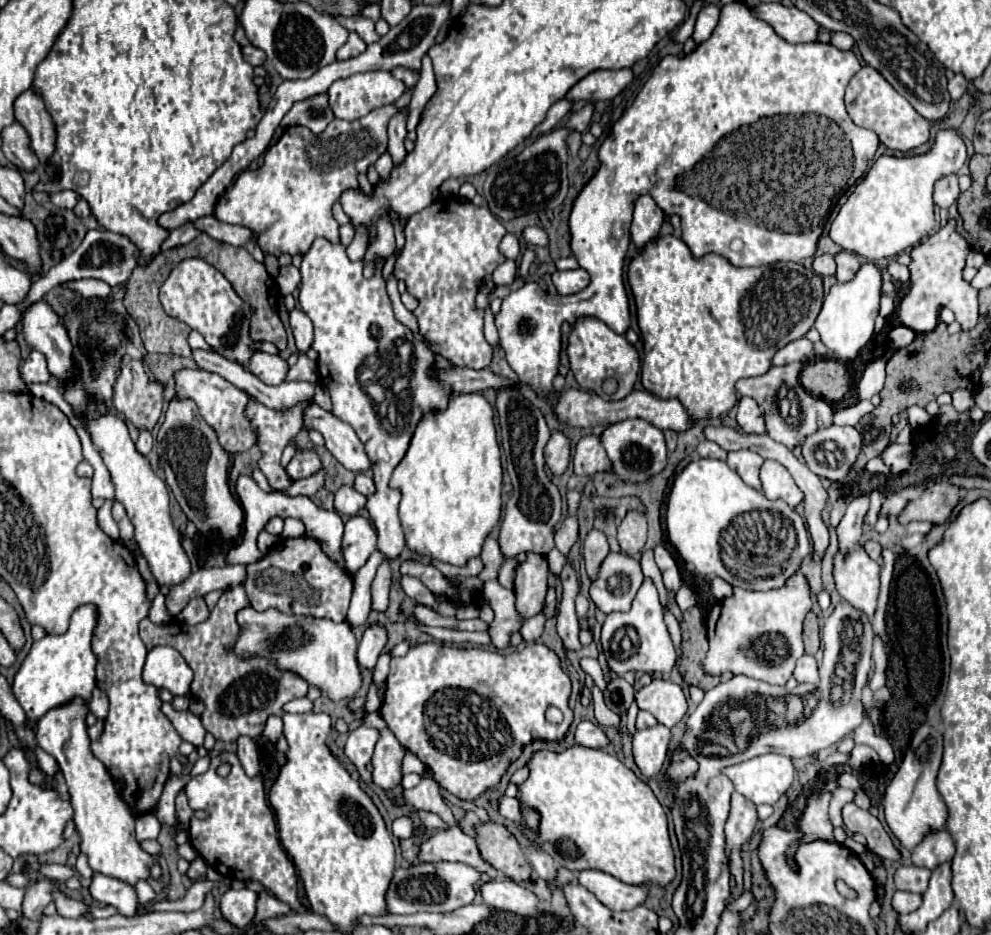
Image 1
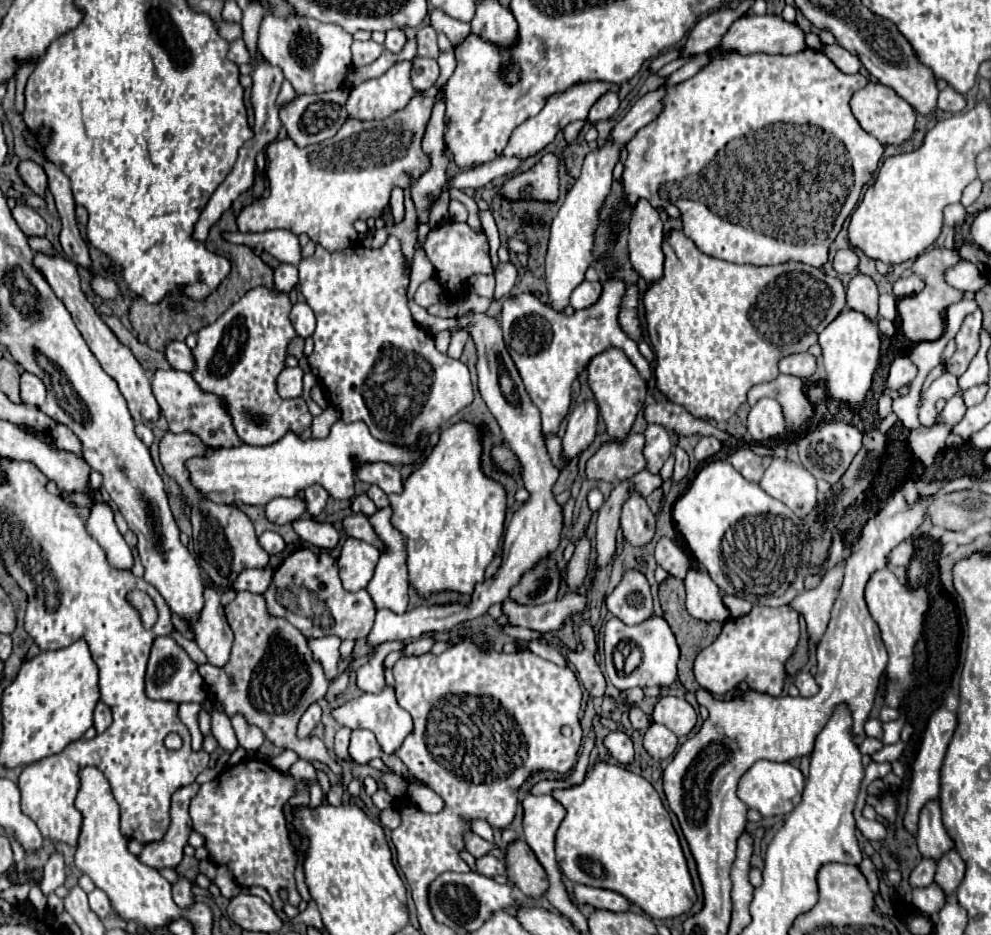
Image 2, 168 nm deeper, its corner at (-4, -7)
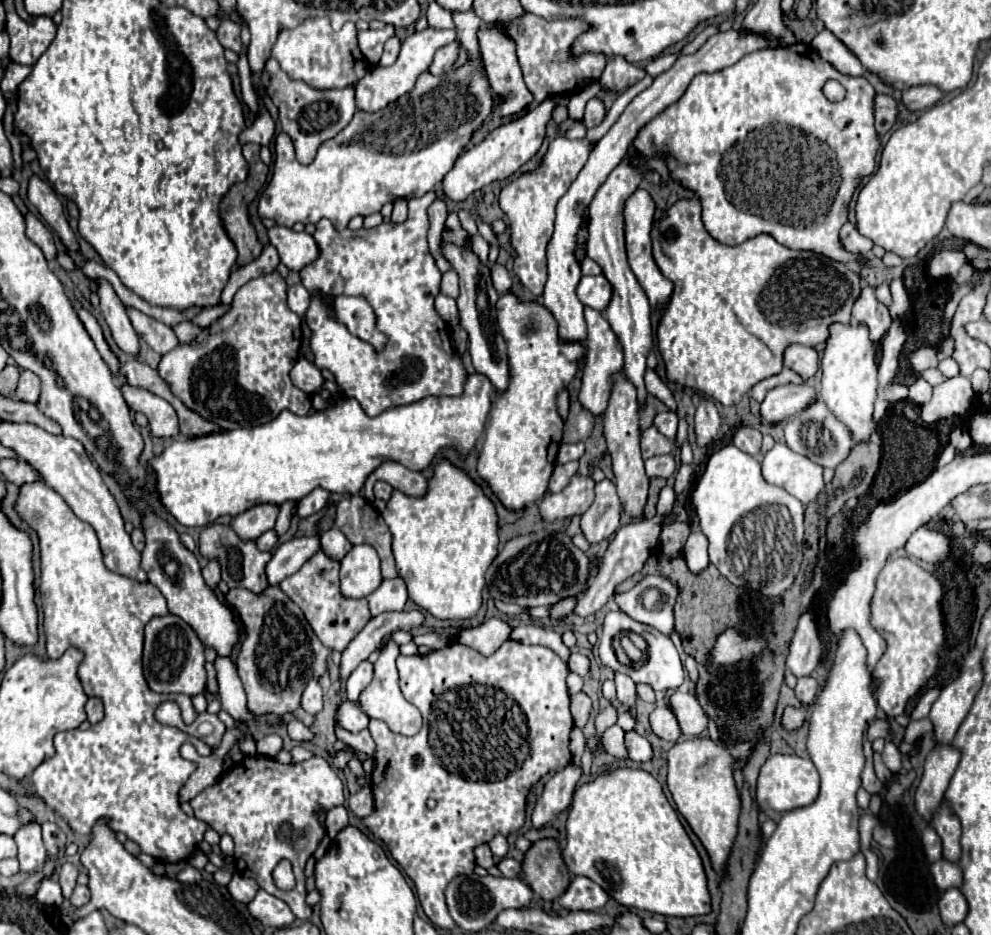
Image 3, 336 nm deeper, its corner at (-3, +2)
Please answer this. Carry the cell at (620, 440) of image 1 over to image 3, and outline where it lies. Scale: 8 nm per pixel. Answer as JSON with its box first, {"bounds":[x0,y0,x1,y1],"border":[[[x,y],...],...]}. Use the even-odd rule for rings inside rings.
{"bounds":[654,410,678,440],"border":[[[670,410],[656,414],[654,418],[654,428],[658,428],[658,432],[670,440],[676,438],[676,428],[678,428],[678,416]]]}

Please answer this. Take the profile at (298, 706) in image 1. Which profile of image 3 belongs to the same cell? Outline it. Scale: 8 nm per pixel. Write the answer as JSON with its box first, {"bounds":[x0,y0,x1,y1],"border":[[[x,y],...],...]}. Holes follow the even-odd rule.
{"bounds":[358,642,422,736],"border":[[[388,642],[382,646],[382,652],[380,652],[380,658],[374,666],[374,680],[370,682],[370,686],[358,696],[358,704],[360,708],[366,712],[368,718],[378,718],[382,722],[388,724],[388,728],[396,734],[404,734],[404,736],[414,736],[418,734],[420,726],[422,726],[422,716],[418,712],[416,706],[412,706],[400,692],[398,688],[398,670],[396,670],[396,658],[398,658],[398,644],[394,642]]]}

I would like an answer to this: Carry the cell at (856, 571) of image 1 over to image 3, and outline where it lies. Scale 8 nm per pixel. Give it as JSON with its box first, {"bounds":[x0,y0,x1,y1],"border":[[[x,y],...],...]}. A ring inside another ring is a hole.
{"bounds":[872,558,944,718],"border":[[[910,558],[888,560],[878,576],[872,598],[872,626],[884,636],[888,648],[874,668],[874,676],[880,680],[876,702],[890,718],[904,712],[908,698],[912,698],[938,668],[936,652],[944,644],[940,600],[940,580],[932,572],[916,566]]]}

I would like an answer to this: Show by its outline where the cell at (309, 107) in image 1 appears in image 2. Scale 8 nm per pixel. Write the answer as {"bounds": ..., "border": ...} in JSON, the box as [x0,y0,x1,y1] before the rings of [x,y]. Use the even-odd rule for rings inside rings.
{"bounds":[279,89,349,147],"border":[[[339,89],[339,91],[329,91],[329,93],[313,93],[313,95],[297,95],[293,101],[281,105],[279,109],[279,117],[281,117],[281,123],[285,125],[289,137],[295,141],[297,147],[307,147],[307,145],[315,145],[315,143],[321,143],[329,137],[333,137],[341,125],[347,121],[347,109],[345,109],[345,103],[347,103],[347,97],[349,97],[349,89]]]}

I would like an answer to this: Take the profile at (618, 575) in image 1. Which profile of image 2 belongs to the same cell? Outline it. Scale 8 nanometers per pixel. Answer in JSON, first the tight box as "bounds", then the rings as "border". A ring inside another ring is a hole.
{"bounds":[607,571,655,625],"border":[[[639,571],[625,573],[619,587],[607,599],[607,609],[627,625],[637,625],[655,615],[647,579]]]}

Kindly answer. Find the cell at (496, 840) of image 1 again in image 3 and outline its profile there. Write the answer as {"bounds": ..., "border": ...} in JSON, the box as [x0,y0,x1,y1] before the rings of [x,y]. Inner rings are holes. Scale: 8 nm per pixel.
{"bounds":[522,838,570,900],"border":[[[542,838],[528,848],[522,860],[522,880],[544,900],[556,900],[566,890],[570,876],[554,838]]]}

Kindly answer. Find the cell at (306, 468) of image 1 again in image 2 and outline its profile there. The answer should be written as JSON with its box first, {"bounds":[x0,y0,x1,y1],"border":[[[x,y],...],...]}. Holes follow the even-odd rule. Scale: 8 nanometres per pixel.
{"bounds":[303,487,329,517],"border":[[[309,487],[303,497],[307,501],[307,513],[311,517],[317,517],[325,509],[325,503],[329,499],[329,495],[327,495],[327,491],[323,491],[323,487]]]}

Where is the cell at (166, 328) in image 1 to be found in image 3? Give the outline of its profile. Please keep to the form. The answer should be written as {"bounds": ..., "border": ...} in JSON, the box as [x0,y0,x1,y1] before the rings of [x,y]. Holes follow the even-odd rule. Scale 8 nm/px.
{"bounds":[220,144,268,266],"border":[[[246,144],[246,146],[244,146],[244,158],[246,158],[246,162],[248,162],[248,180],[230,186],[228,192],[224,194],[224,198],[220,200],[220,220],[222,220],[222,224],[224,224],[226,234],[230,236],[230,240],[234,242],[234,246],[236,246],[236,250],[238,250],[236,266],[250,264],[254,258],[258,258],[258,254],[262,254],[262,244],[258,242],[256,230],[254,230],[254,226],[250,224],[250,218],[248,218],[248,204],[256,198],[260,186],[264,186],[266,176],[268,176],[268,166],[260,160],[258,150],[260,150],[258,144]]]}

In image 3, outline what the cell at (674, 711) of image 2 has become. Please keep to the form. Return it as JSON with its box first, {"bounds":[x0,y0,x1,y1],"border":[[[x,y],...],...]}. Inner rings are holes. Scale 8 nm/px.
{"bounds":[668,690,708,736],"border":[[[676,690],[670,696],[668,706],[674,712],[674,716],[678,718],[682,734],[686,734],[686,736],[700,736],[704,732],[704,728],[708,726],[708,716],[704,714],[704,710],[698,704],[694,694]]]}

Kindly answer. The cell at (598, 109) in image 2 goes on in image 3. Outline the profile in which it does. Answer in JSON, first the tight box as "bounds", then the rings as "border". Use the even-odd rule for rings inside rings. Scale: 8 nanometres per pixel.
{"bounds":[598,56,646,92],"border":[[[614,56],[614,58],[608,58],[608,64],[598,82],[604,92],[622,92],[628,86],[642,80],[644,76],[646,76],[644,68],[630,64],[620,56]]]}

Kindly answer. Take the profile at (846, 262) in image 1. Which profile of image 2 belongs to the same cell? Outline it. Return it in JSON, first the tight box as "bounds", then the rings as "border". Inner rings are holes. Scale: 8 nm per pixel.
{"bounds":[847,275,879,321],"border":[[[857,275],[851,279],[847,287],[847,307],[863,313],[867,319],[877,321],[879,311],[877,311],[877,285],[873,283],[871,277],[867,275]]]}

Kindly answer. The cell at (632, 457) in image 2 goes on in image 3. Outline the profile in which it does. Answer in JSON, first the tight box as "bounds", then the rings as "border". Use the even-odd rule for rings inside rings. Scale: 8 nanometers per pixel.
{"bounds":[640,426,674,460],"border":[[[654,426],[642,430],[640,442],[642,442],[642,458],[644,460],[648,460],[652,456],[660,456],[660,454],[670,454],[674,450],[674,444],[668,438],[664,438]]]}

